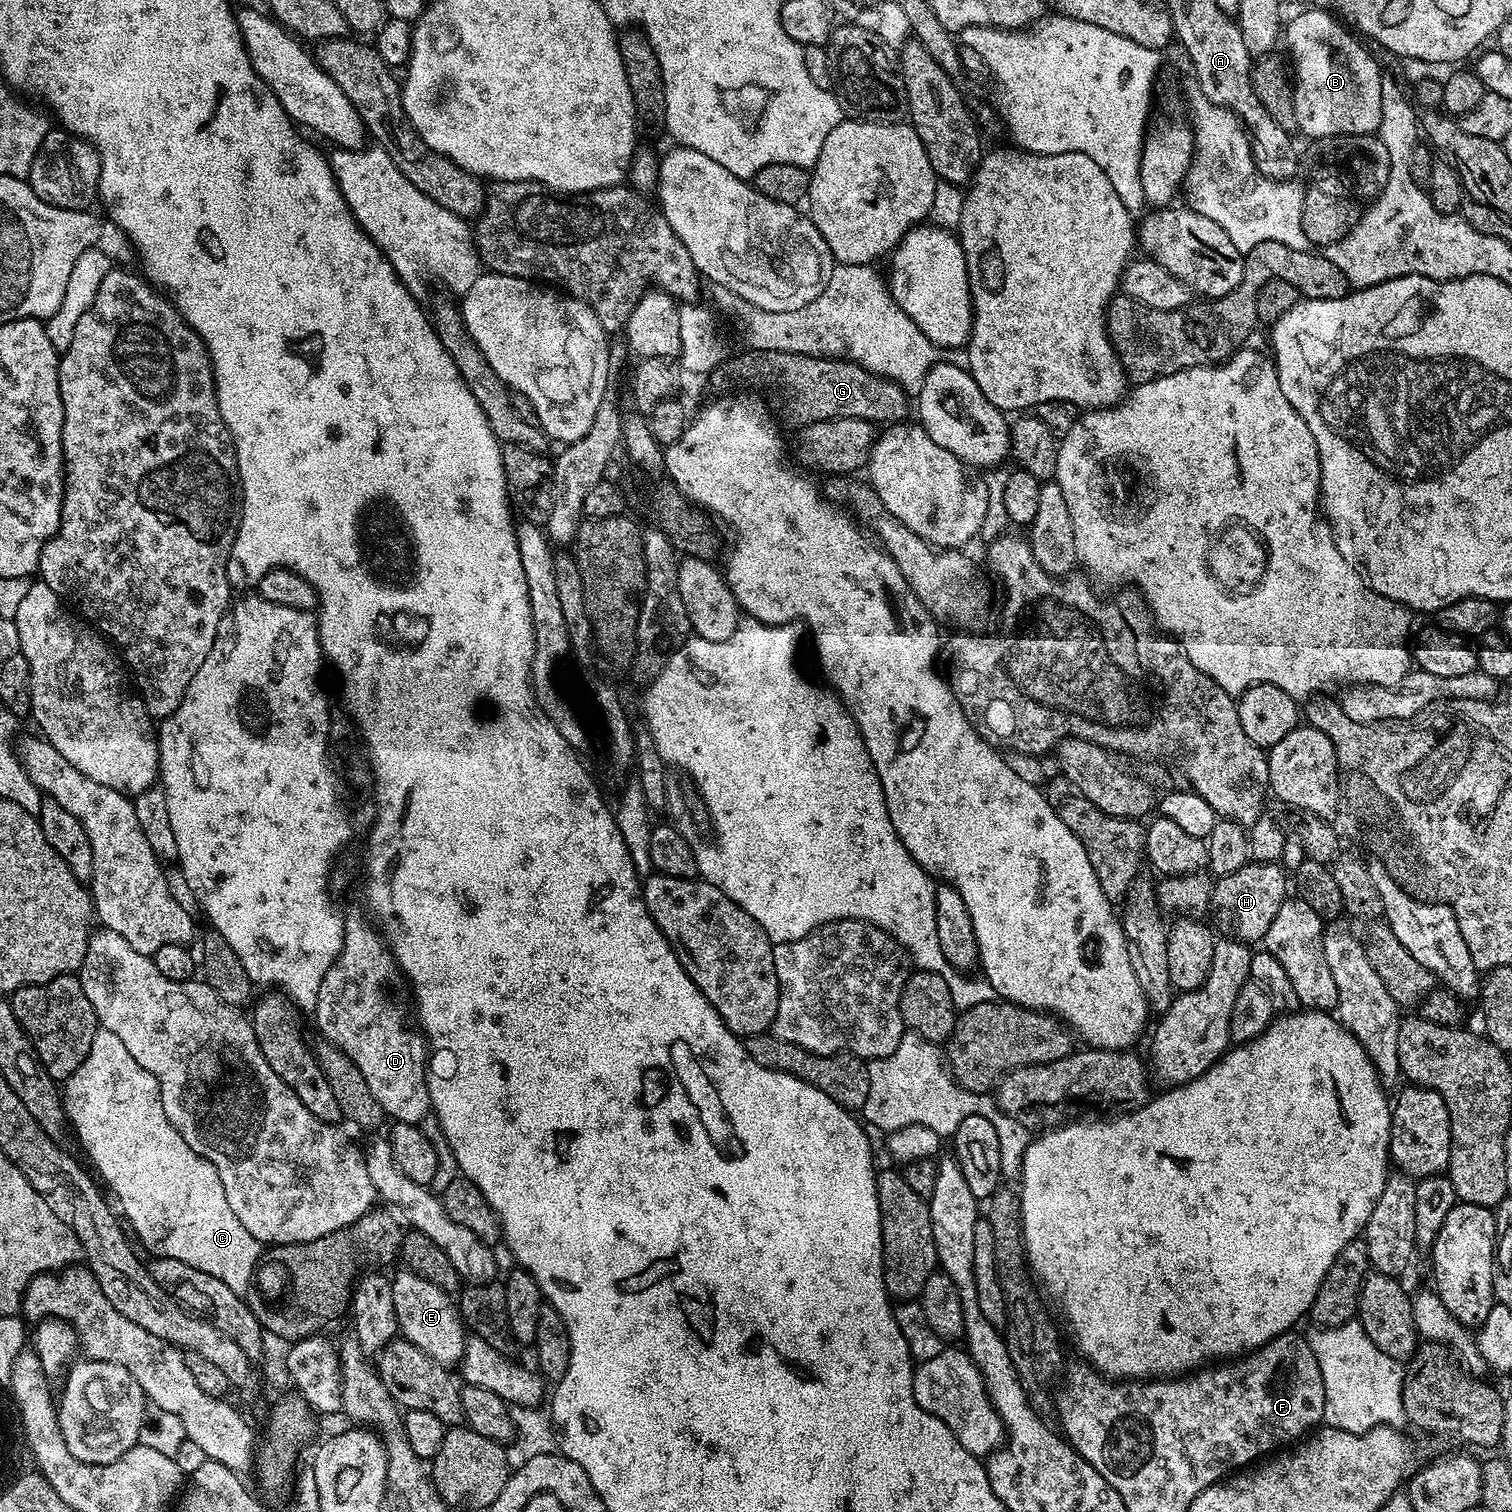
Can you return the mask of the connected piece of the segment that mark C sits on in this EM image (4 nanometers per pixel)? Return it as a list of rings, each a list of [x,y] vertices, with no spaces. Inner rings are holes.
[[[97,1029],[94,1042],[91,1043],[90,1052],[82,1062],[82,1066],[69,1076],[65,1081],[62,1092],[64,1098],[65,1115],[70,1121],[78,1134],[95,1166],[98,1168],[101,1176],[106,1180],[107,1184],[116,1194],[127,1218],[130,1220],[137,1236],[141,1242],[150,1250],[152,1254],[168,1258],[176,1258],[180,1262],[186,1262],[187,1265],[194,1266],[195,1269],[202,1270],[203,1273],[211,1274],[219,1281],[226,1282],[226,1286],[230,1290],[245,1297],[248,1290],[252,1288],[252,1283],[255,1277],[256,1269],[259,1267],[264,1248],[260,1240],[254,1238],[246,1226],[235,1217],[234,1210],[230,1207],[230,1202],[227,1201],[225,1187],[222,1186],[222,1180],[218,1176],[217,1168],[209,1162],[208,1159],[202,1157],[186,1142],[177,1128],[172,1124],[171,1120],[166,1116],[164,1103],[162,1103],[161,1083],[158,1078],[154,1077],[148,1070],[143,1069],[137,1061],[130,1055],[130,1050],[123,1044],[122,1038],[114,1031],[106,1029]]]

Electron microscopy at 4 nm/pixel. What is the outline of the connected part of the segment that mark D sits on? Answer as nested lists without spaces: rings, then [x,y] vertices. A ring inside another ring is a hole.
[[[348,916],[344,921],[344,945],[340,951],[340,956],[330,966],[330,970],[326,970],[326,978],[322,978],[322,990],[318,990],[318,1002],[314,1009],[316,1015],[316,1024],[320,1027],[320,1032],[325,1041],[329,1044],[337,1044],[346,1055],[355,1062],[358,1070],[362,1070],[362,1074],[366,1078],[366,1082],[372,1087],[374,1098],[378,1098],[378,1102],[384,1107],[385,1113],[389,1117],[395,1118],[401,1124],[420,1124],[424,1115],[429,1115],[432,1099],[428,1093],[428,1066],[426,1063],[426,1040],[423,1035],[415,1027],[407,1028],[404,1025],[404,1007],[410,1004],[410,985],[400,966],[396,962],[396,957],[392,955],[391,947],[368,925],[368,920],[364,916]]]

